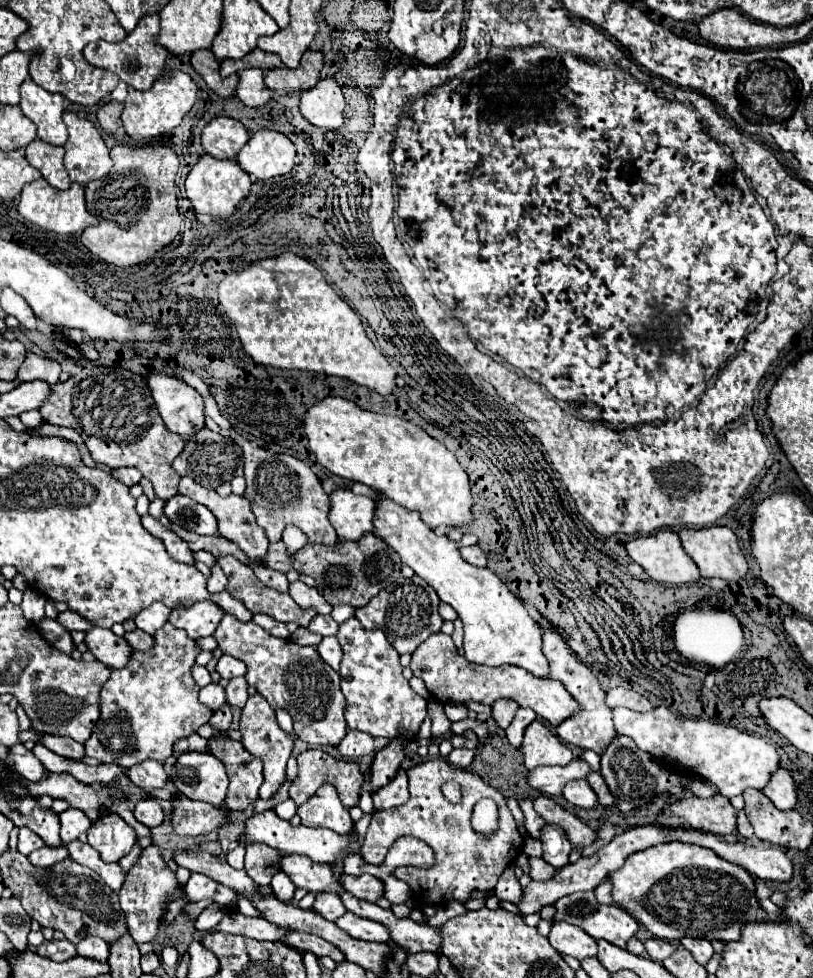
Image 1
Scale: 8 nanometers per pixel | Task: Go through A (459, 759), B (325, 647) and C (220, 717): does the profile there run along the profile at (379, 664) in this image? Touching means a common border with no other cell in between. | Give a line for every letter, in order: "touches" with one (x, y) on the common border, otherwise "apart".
A: apart
B: touches (341, 649)
C: apart

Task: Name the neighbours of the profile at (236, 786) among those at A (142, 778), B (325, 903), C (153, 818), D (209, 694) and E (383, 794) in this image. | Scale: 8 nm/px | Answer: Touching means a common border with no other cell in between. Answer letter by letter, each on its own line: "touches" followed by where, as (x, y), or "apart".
A: apart
B: apart
C: apart
D: apart
E: apart

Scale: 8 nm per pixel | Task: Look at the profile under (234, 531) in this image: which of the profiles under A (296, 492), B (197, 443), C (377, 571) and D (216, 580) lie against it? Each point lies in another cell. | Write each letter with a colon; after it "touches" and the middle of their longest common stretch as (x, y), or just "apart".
A: touches (256, 519)
B: touches (197, 482)
C: touches (266, 552)
D: apart

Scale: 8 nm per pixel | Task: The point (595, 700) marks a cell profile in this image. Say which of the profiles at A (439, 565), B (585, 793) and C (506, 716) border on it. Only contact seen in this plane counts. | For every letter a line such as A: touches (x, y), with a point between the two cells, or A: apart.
A: touches (543, 652)
B: apart
C: apart

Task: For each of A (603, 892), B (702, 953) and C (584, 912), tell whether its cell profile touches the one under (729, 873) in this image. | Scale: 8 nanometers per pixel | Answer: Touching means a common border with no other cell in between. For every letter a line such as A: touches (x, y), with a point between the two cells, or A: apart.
A: touches (611, 891)
B: touches (694, 937)
C: touches (631, 915)

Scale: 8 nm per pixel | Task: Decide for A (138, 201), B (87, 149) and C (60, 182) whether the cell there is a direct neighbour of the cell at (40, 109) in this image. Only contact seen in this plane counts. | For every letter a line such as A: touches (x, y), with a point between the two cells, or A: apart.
A: apart
B: touches (65, 127)
C: touches (48, 143)

